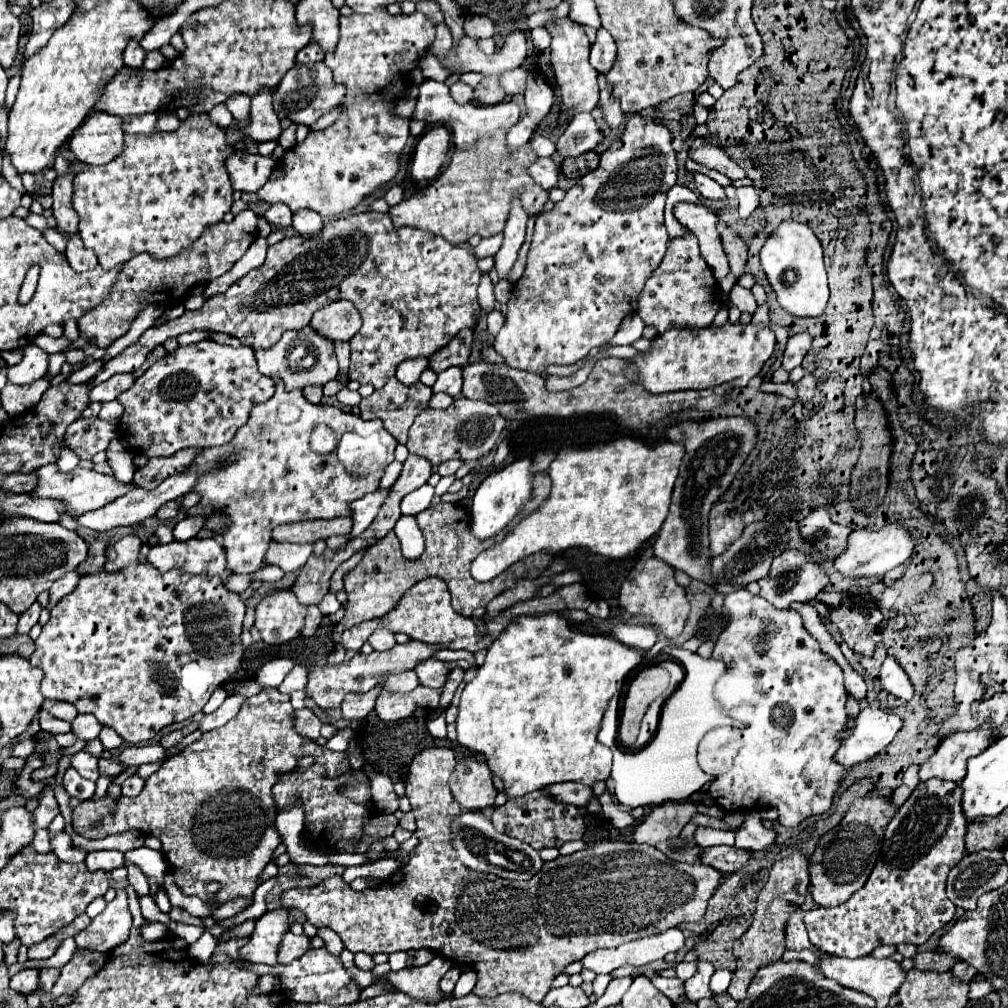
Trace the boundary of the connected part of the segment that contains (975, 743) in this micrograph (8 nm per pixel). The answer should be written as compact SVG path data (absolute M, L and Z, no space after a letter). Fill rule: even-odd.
M983 723L973 731L955 731L947 735L939 743L937 751L925 763L921 763L919 767L921 781L937 777L943 781L959 783L961 777L965 777L967 759L985 751L995 741L991 737L991 731L993 725Z

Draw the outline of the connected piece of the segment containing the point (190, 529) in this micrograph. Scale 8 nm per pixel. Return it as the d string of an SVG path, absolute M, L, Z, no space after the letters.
M189 515L175 525L175 541L189 541L197 537L197 533L205 527L205 517Z

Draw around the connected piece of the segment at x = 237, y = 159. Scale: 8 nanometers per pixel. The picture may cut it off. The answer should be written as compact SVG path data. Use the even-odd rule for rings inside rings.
M235 151L227 159L227 171L231 175L233 189L243 193L255 193L257 189L261 189L261 185L265 185L273 169L273 157L263 157L259 153L251 155L245 151Z

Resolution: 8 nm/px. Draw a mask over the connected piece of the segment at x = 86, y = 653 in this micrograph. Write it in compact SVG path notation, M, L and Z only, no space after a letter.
M149 563L127 565L125 569L121 569L121 573L97 571L91 575L83 575L79 585L75 587L75 591L71 595L63 597L51 609L51 619L47 625L43 625L43 631L35 641L37 649L29 661L33 667L43 669L43 673L45 673L45 677L41 681L41 693L45 695L45 699L67 701L67 703L75 705L79 713L91 713L97 717L97 721L101 725L113 727L129 745L139 745L143 741L153 739L163 727L167 727L171 723L181 723L181 721L193 717L195 713L199 713L205 707L205 703L209 701L211 693L217 687L221 687L233 679L233 675L241 667L241 659L243 659L243 651L245 651L241 645L243 617L245 617L245 603L241 601L241 597L237 593L233 593L225 587L225 581L221 581L221 577L205 577L205 573L191 575L191 573L181 573L177 569L173 569L169 573L159 573L159 569L155 569Z

